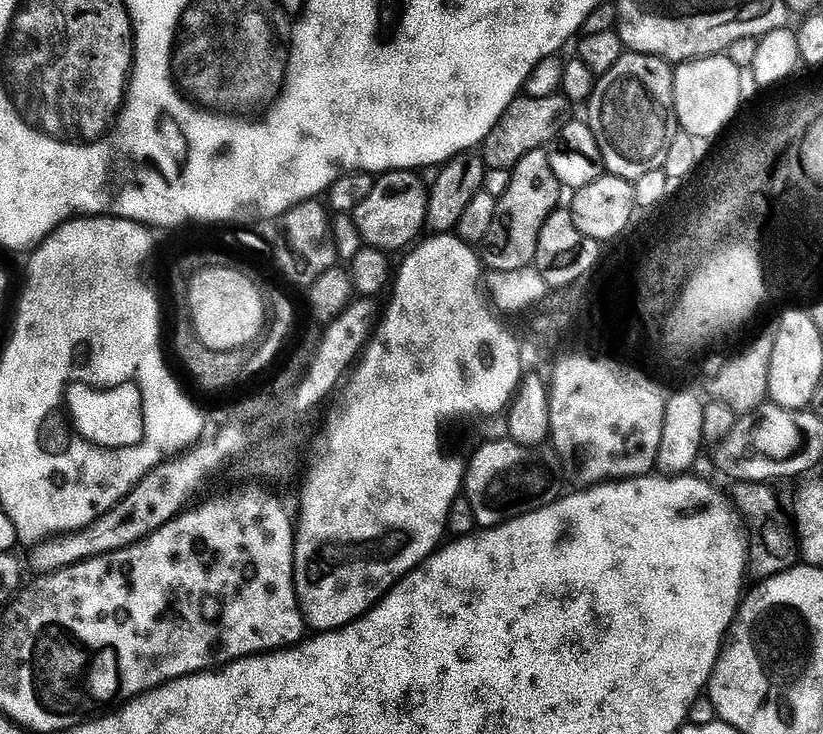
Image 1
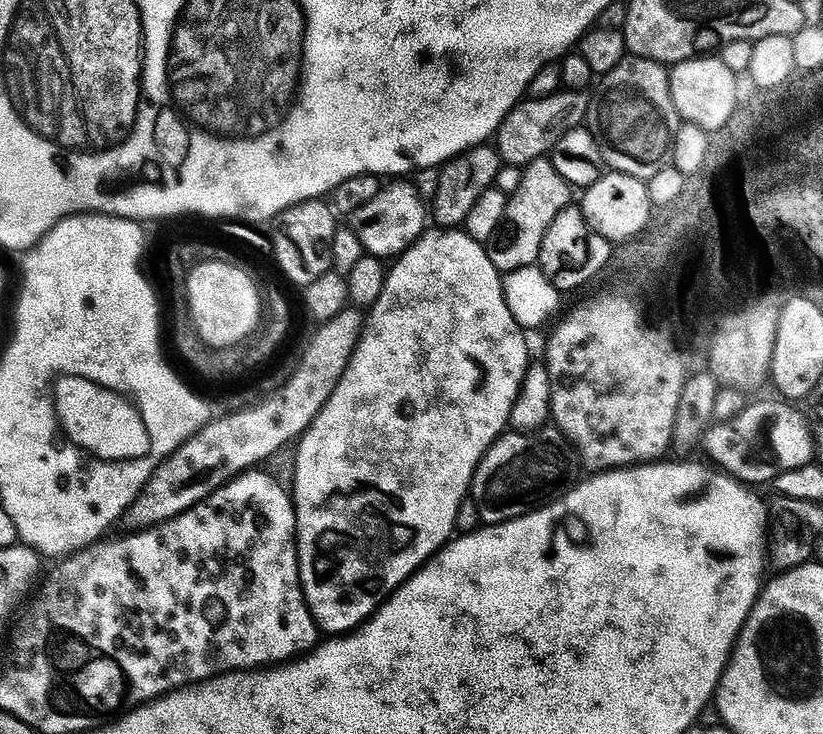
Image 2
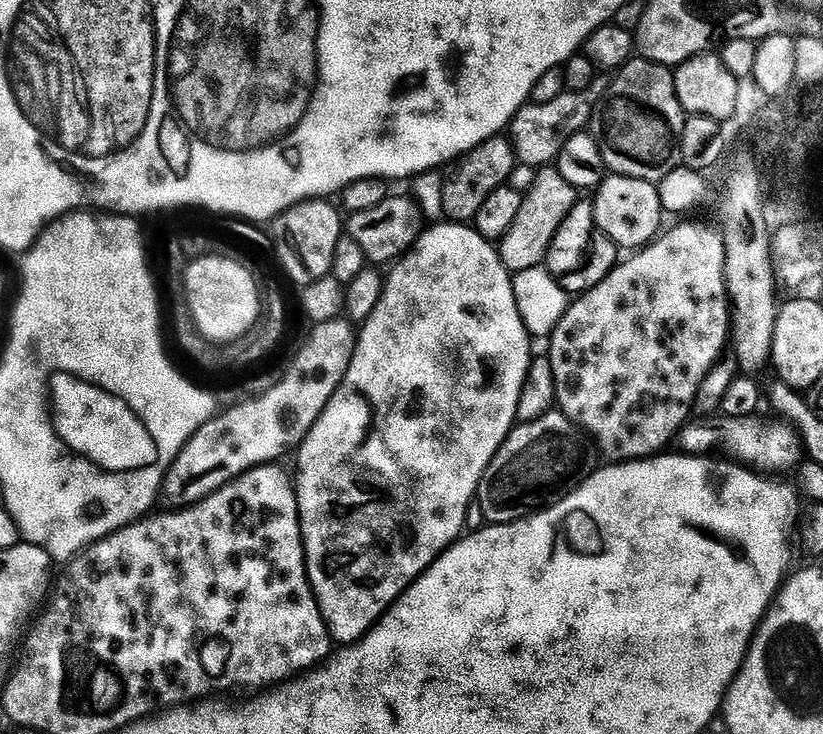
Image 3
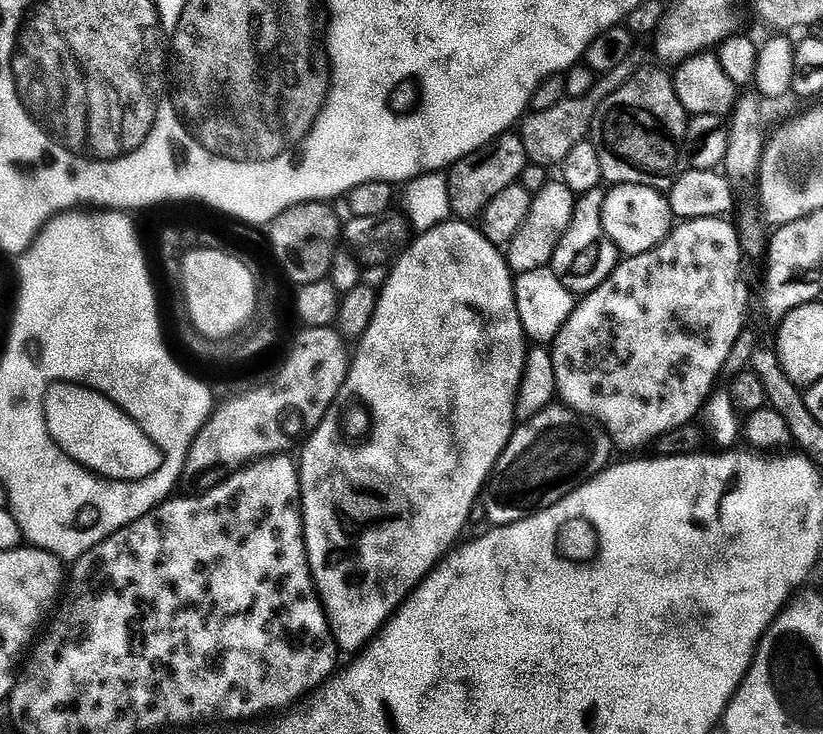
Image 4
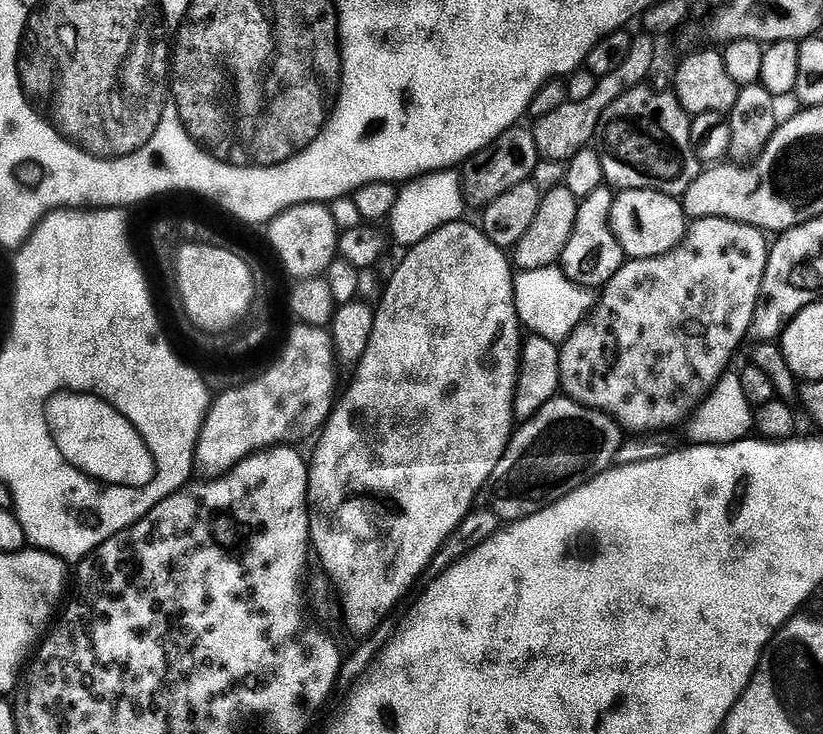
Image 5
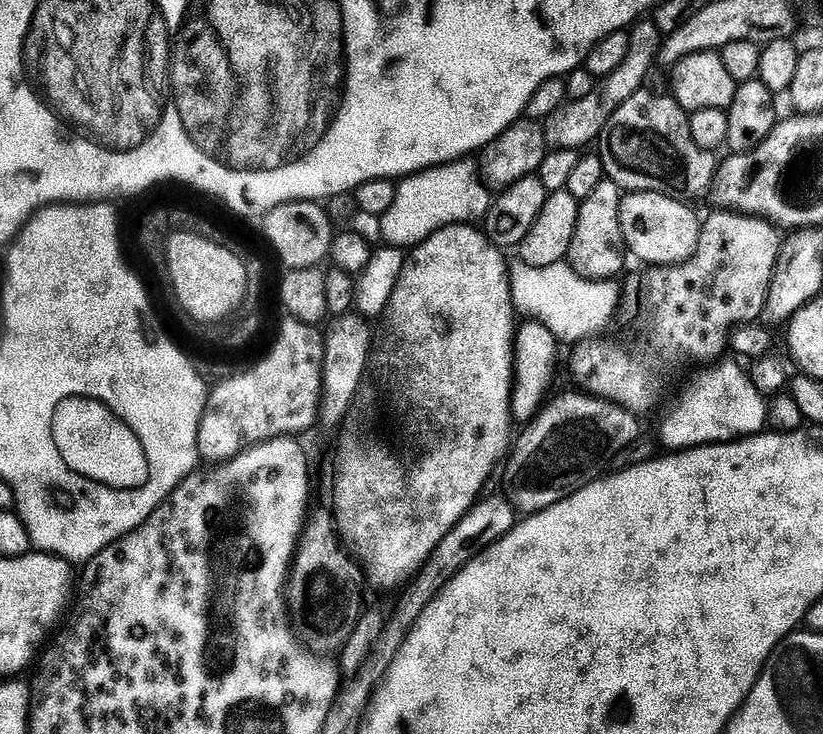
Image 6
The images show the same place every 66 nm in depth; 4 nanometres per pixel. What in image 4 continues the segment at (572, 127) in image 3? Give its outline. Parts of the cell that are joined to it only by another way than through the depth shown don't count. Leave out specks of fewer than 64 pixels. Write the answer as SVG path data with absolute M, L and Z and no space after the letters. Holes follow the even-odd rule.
M635 59L622 62L622 66L618 66L618 70L603 73L588 96L566 98L562 102L558 102L558 106L550 106L550 110L529 111L518 128L520 141L524 143L529 161L545 166L563 165L566 154L570 154L570 150L574 150L574 146L583 144L589 139L598 106L602 102L606 102L606 98L610 98L610 94L614 94L614 90L618 90L618 86L626 83L637 67Z

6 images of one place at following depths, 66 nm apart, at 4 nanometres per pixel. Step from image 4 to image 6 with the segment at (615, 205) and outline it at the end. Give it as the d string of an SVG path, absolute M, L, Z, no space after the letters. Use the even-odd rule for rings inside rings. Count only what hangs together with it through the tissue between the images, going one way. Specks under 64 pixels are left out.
M629 192L620 202L620 225L624 242L632 252L648 266L680 263L692 256L700 237L701 217L691 212L689 205L672 196L657 192Z

